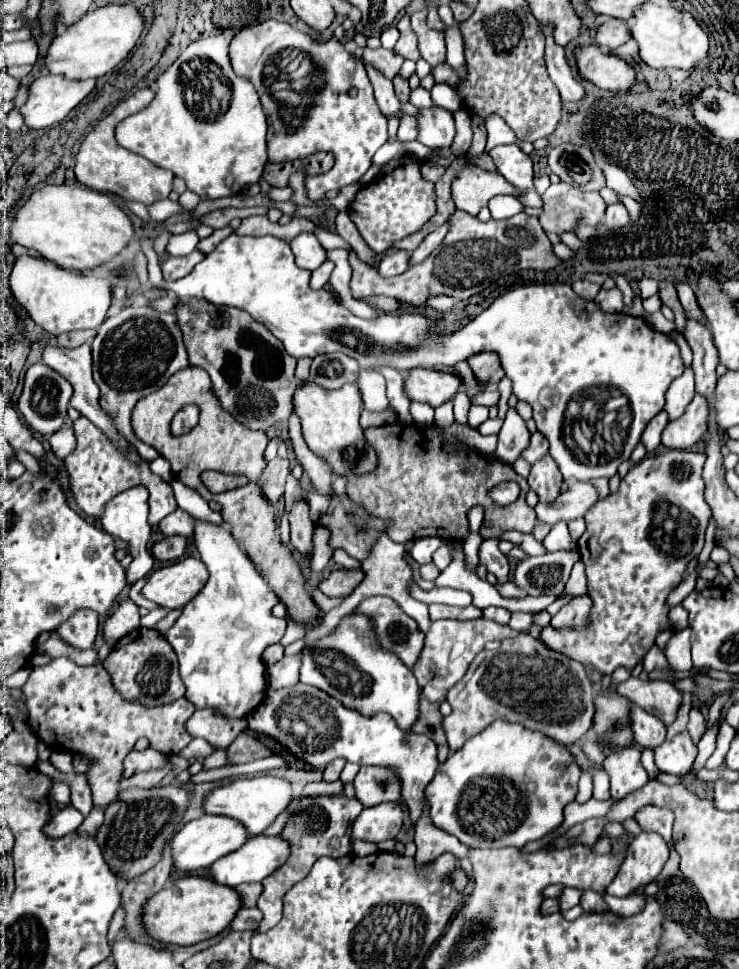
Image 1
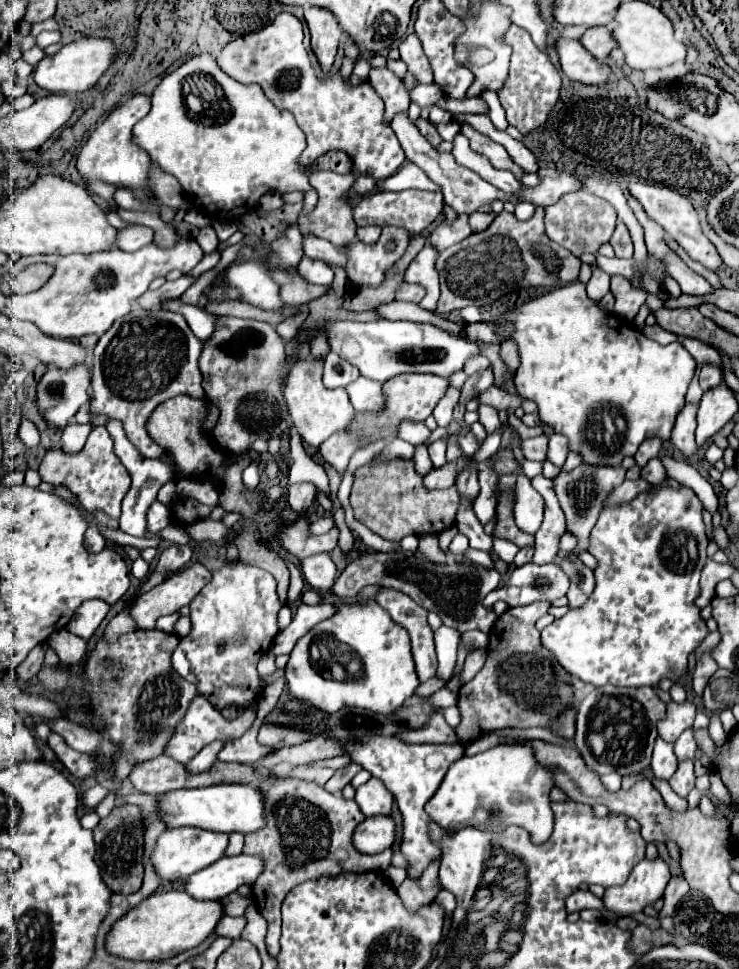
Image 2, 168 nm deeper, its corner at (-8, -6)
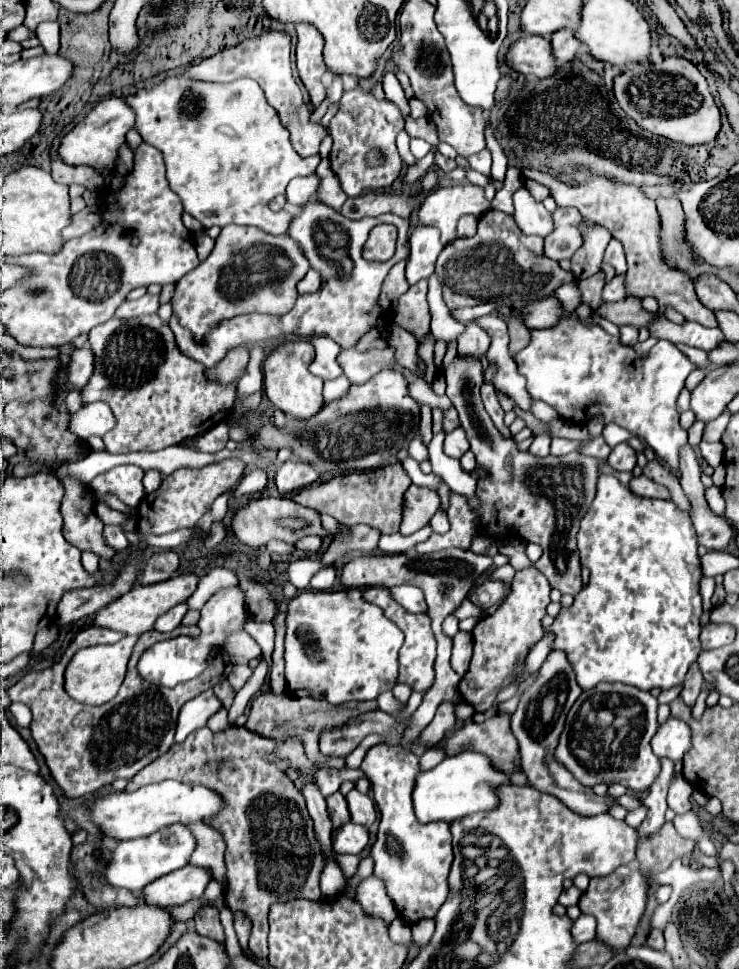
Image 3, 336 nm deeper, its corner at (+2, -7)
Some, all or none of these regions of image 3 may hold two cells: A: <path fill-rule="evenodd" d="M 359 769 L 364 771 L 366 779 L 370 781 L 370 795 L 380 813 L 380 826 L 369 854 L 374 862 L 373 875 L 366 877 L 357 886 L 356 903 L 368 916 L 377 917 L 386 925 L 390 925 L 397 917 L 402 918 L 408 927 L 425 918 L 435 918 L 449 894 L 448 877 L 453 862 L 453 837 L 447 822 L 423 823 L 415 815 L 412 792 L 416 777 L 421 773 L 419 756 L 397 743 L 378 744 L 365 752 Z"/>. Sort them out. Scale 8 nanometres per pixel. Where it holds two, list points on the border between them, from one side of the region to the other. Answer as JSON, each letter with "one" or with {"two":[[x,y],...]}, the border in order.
{"A":{"two":[[372,875],[376,875],[382,881],[385,886],[385,892],[391,899],[398,916]]}}

